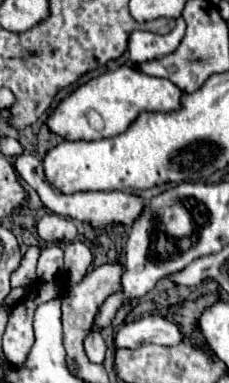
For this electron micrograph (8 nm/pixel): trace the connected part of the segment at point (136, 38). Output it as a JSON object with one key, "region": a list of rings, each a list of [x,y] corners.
{"region":[[[182,18],[176,20],[176,28],[168,34],[152,34],[152,32],[144,32],[144,30],[134,30],[130,34],[128,40],[128,52],[130,52],[130,60],[134,64],[152,60],[152,58],[160,58],[164,54],[170,54],[172,50],[178,48],[180,40],[184,38],[184,30],[186,24]]]}

